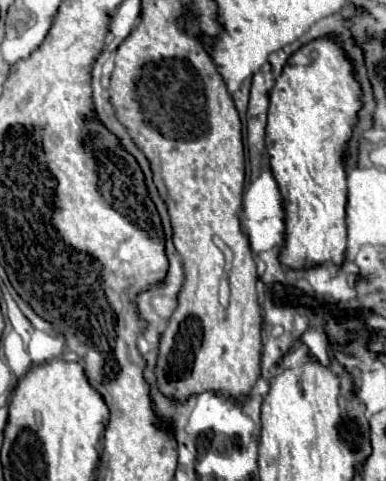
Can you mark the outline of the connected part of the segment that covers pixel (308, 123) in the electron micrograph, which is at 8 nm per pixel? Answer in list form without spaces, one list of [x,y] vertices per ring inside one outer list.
[[[316,39],[308,45],[304,45],[300,51],[296,51],[296,55],[292,55],[292,59],[288,61],[288,67],[284,67],[284,75],[280,75],[280,79],[276,79],[276,87],[272,89],[270,95],[270,109],[268,109],[268,125],[266,125],[266,151],[268,151],[268,161],[270,161],[270,169],[272,175],[280,187],[282,199],[284,199],[284,209],[286,209],[286,243],[282,247],[282,255],[280,261],[290,267],[290,269],[304,269],[310,265],[322,265],[324,261],[334,261],[334,263],[344,263],[346,261],[346,171],[344,171],[344,163],[342,163],[342,153],[344,147],[352,135],[352,127],[356,123],[356,113],[360,109],[360,85],[358,81],[352,77],[352,65],[346,59],[342,47],[330,39]]]

